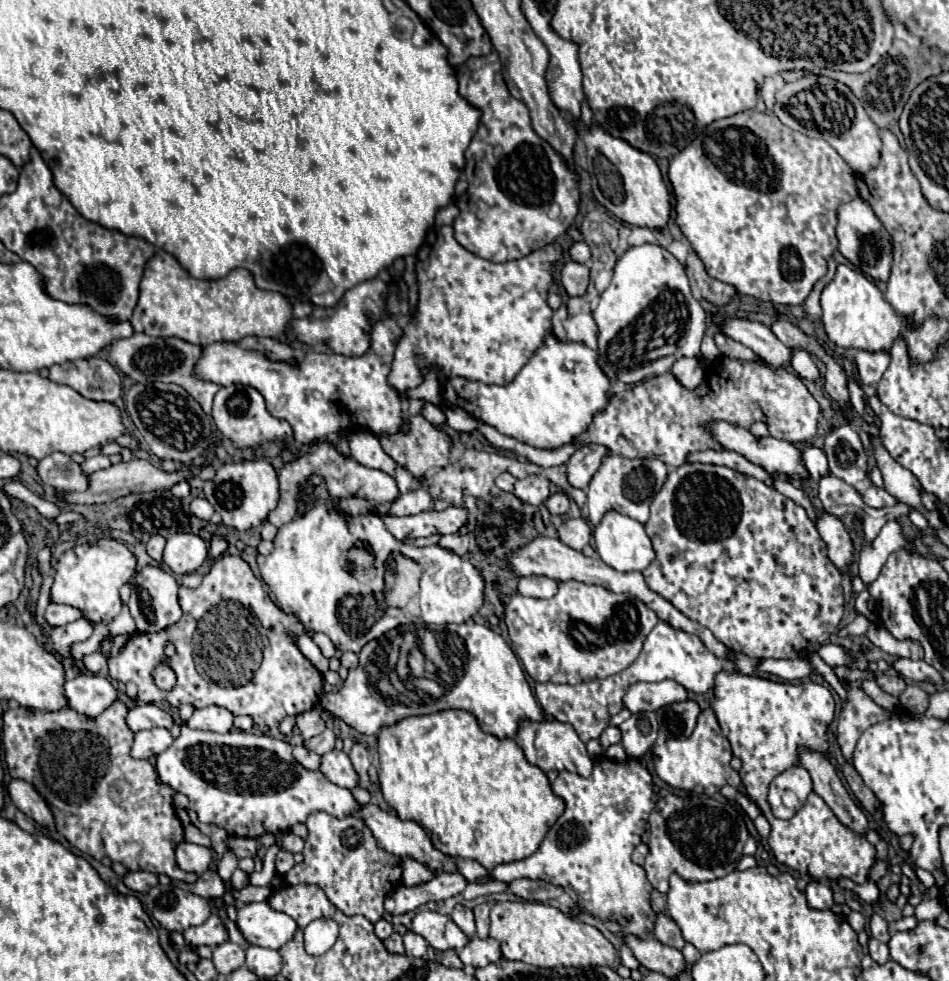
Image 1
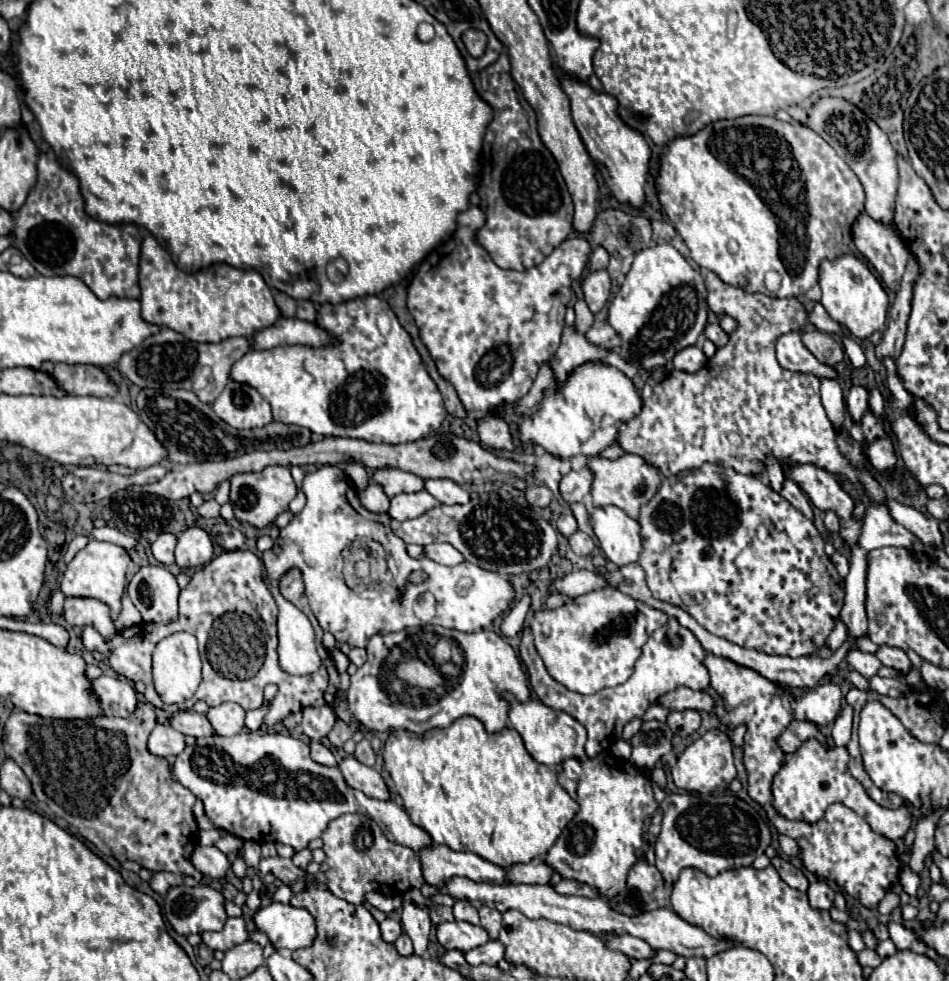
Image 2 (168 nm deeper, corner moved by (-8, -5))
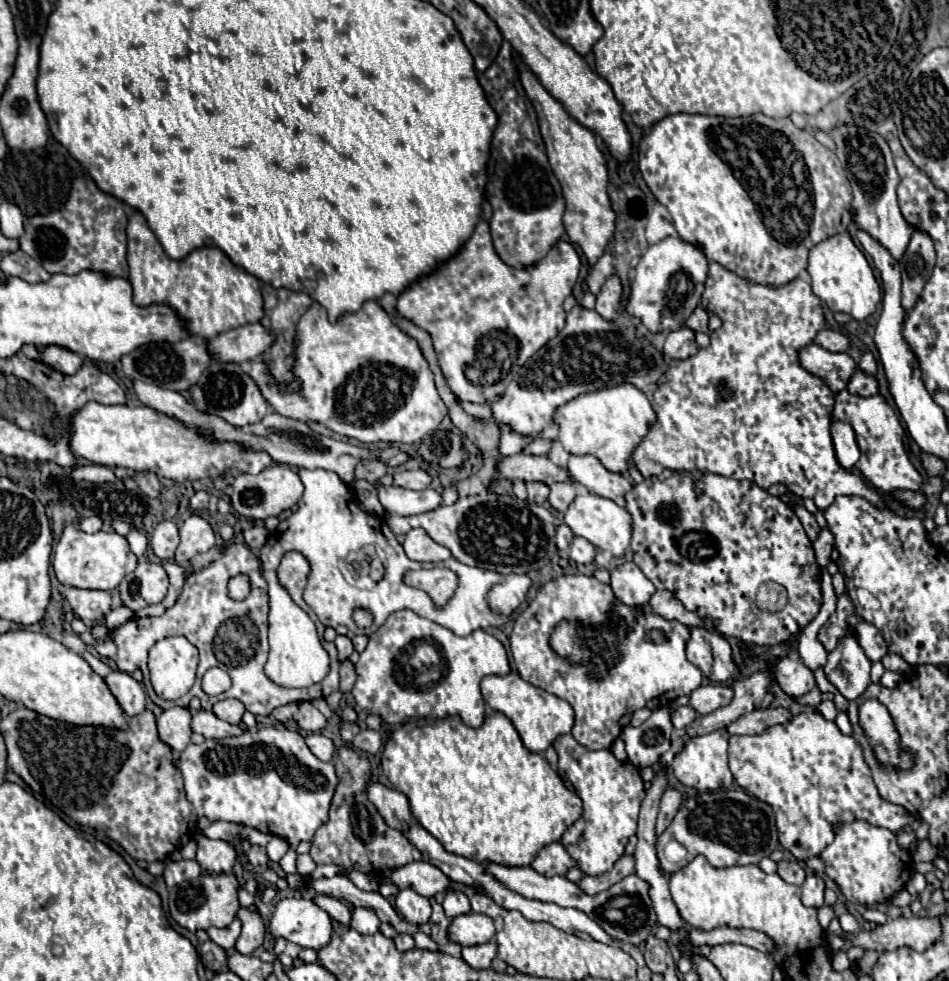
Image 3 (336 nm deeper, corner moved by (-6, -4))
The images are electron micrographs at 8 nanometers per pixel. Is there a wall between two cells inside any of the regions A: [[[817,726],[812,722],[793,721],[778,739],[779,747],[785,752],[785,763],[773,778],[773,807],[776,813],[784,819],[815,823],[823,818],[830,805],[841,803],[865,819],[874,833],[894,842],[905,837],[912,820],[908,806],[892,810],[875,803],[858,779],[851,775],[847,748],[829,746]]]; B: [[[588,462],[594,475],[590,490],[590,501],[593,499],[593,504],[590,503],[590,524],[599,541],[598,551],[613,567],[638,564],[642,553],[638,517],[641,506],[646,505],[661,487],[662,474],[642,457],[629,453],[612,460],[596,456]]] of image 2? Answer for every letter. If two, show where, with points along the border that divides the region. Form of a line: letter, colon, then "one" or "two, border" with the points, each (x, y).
A: two, border (828, 745), (823, 745), (814, 738), (809, 738), (795, 752), (785, 754)
B: two, border (591, 508), (613, 504), (637, 520)

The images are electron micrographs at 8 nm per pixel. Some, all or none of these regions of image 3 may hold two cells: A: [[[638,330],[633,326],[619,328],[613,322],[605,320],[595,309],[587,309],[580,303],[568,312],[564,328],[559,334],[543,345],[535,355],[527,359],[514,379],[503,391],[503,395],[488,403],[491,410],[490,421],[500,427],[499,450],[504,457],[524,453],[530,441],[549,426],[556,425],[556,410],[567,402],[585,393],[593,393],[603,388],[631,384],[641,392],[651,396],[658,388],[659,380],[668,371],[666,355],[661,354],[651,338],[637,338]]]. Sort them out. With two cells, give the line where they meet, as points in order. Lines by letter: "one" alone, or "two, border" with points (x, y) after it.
A: two, border (500, 427), (504, 424), (515, 433), (528, 436), (531, 439)

